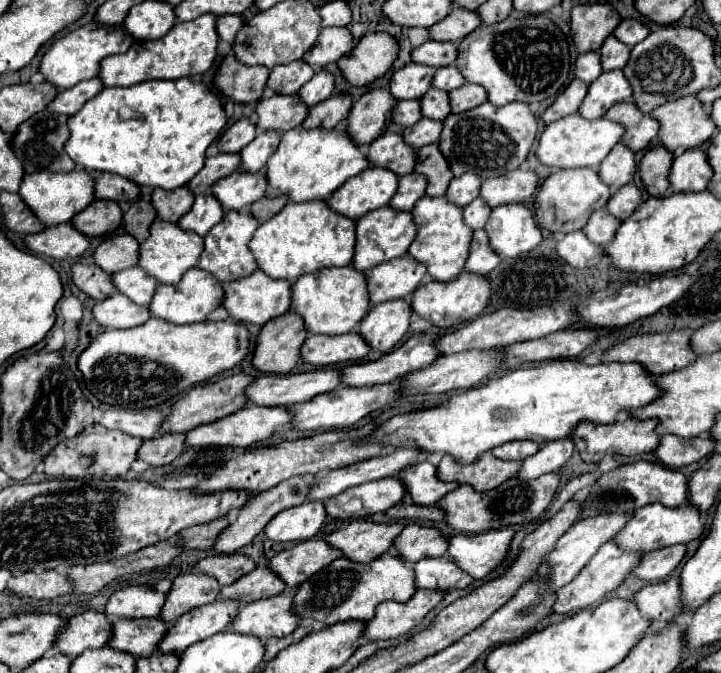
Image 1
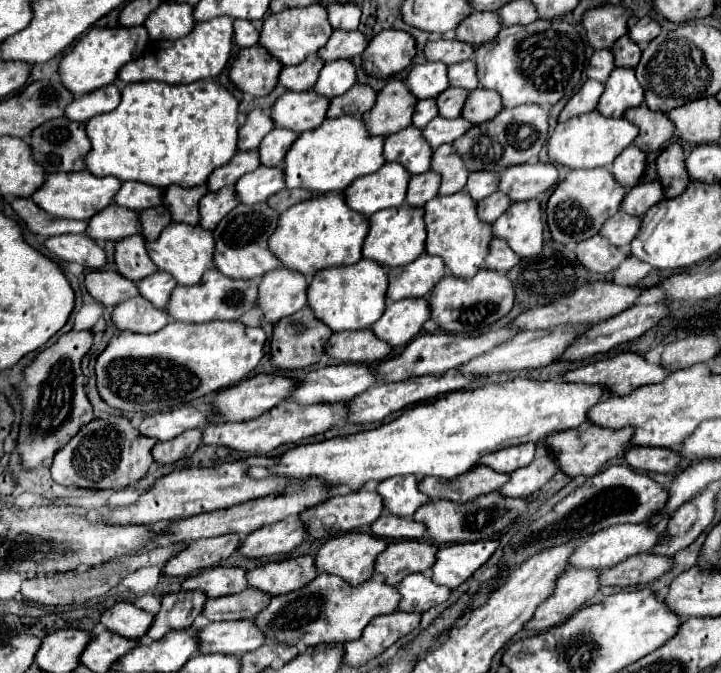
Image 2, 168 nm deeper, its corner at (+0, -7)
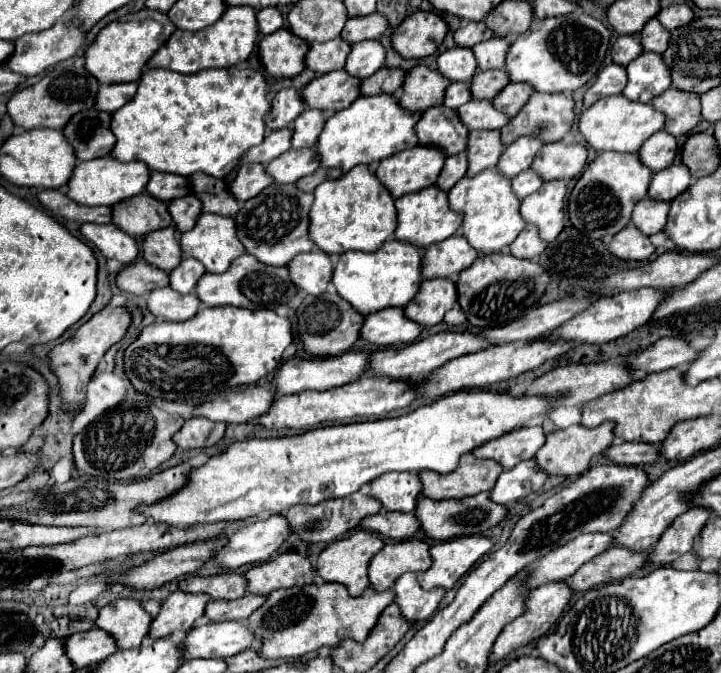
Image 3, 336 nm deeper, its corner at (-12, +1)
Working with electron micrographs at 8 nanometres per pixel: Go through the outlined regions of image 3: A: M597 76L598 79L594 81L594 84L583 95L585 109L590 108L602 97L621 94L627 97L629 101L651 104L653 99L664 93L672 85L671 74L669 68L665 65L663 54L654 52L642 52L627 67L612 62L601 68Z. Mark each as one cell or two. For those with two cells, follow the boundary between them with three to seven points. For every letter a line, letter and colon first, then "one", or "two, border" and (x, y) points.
A: two, border (626, 67), (627, 82), (621, 90), (622, 93)

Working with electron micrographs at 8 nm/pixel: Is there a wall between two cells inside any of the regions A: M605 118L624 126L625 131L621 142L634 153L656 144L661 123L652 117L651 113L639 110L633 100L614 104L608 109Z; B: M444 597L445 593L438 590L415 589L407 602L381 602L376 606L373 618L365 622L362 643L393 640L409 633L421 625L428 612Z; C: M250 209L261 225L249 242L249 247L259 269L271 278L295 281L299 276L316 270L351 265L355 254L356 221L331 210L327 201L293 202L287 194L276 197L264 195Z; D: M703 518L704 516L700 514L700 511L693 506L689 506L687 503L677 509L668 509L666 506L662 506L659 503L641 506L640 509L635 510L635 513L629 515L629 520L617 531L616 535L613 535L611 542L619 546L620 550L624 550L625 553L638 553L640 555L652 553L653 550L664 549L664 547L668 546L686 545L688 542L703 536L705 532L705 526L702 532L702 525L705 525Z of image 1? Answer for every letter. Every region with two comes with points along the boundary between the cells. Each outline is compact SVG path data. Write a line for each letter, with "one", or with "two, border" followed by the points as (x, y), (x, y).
A: one
B: one
C: two, border (289, 201), (275, 213), (261, 223)
D: one

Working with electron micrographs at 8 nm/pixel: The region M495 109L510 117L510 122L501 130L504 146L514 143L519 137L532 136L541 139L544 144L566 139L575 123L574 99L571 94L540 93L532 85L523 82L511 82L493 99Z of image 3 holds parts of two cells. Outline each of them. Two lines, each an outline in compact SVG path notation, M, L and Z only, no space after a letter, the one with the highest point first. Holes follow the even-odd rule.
M511 82L493 99L495 109L499 109L508 117L516 117L524 105L528 103L531 95L535 93L532 85L523 82Z
M533 93L520 113L517 113L516 117L511 117L510 122L501 130L503 145L510 145L522 136L537 137L544 144L566 139L575 123L574 105L571 94Z

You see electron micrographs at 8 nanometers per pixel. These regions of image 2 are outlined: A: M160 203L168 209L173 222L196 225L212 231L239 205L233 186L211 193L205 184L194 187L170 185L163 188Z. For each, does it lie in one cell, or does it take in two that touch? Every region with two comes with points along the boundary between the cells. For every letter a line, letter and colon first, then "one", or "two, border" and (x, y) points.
A: two, border (207, 192), (198, 202), (199, 219), (197, 223)

